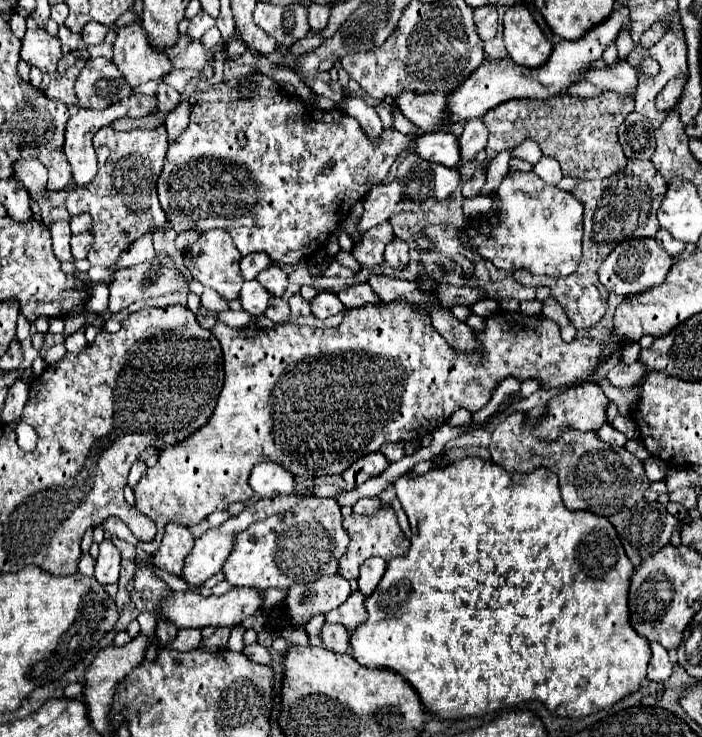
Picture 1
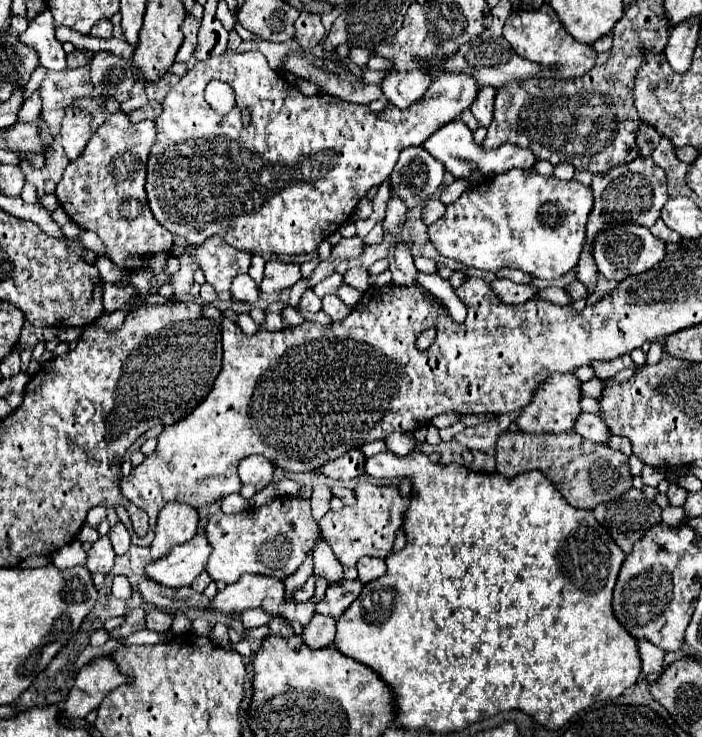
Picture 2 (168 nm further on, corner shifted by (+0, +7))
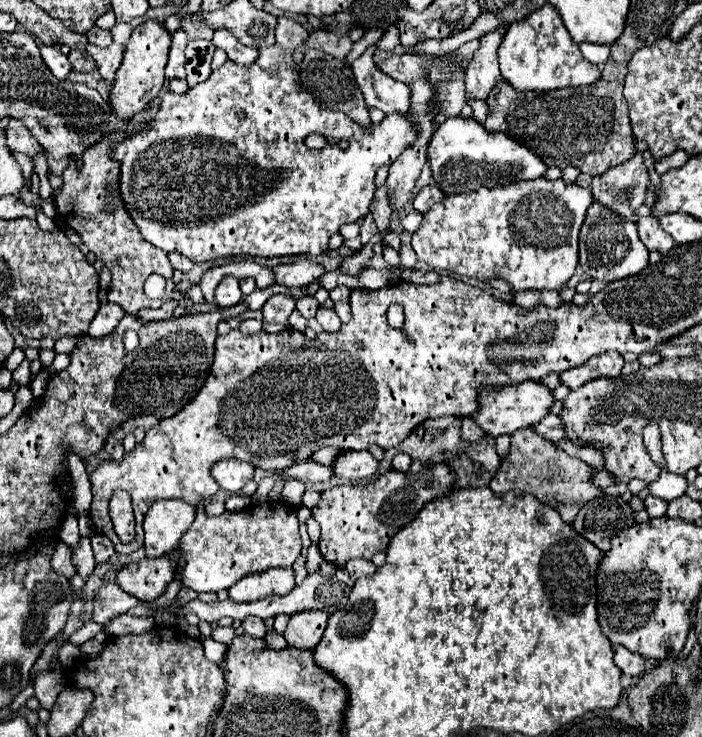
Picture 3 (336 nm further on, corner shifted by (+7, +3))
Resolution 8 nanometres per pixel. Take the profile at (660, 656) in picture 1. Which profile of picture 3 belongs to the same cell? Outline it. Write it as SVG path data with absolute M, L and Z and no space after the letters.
M615 647L615 665L631 677L641 677L645 671L645 657L639 657L639 653L631 653L629 649Z

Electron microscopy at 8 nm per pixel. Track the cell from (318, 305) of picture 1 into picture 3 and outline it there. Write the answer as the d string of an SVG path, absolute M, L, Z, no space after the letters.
M319 307L319 311L317 311L317 321L319 321L319 325L321 325L325 331L331 331L331 333L337 331L339 325L341 325L335 309L327 309L327 307Z

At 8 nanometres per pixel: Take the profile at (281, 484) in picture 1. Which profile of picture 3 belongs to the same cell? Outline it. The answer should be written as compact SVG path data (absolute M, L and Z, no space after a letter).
M239 459L219 461L211 469L211 475L221 485L221 489L225 489L229 493L237 493L247 481L253 479L253 473L255 473L255 467L251 463L239 461Z

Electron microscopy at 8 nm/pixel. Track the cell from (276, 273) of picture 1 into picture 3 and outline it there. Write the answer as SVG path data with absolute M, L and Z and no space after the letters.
M297 261L297 263L289 263L289 265L275 265L273 273L275 273L275 283L293 289L293 287L309 285L313 279L323 275L325 269L319 263Z

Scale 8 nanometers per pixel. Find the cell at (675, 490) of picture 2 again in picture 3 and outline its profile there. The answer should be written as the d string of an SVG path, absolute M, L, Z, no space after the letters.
M649 495L649 497L645 499L645 509L647 509L647 513L649 513L651 517L665 515L665 513L667 513L667 501L663 501L663 499L659 499L659 497Z

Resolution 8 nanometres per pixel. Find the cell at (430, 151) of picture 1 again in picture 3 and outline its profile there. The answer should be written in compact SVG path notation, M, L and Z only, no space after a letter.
M449 117L437 127L429 141L427 157L437 187L447 195L467 193L479 187L507 185L523 179L537 179L543 177L547 169L547 165L535 153L531 153L527 147L519 145L505 133L487 133L485 127L475 119L463 117Z

